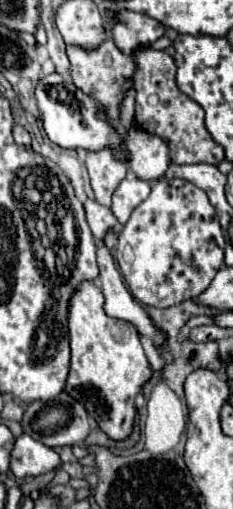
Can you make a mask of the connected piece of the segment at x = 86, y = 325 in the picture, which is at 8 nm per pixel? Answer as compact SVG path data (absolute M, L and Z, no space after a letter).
M82 283L72 297L68 327L72 363L64 391L84 403L92 427L104 431L112 441L126 441L134 431L136 395L152 379L152 369L136 329L104 313L104 295L96 283Z

